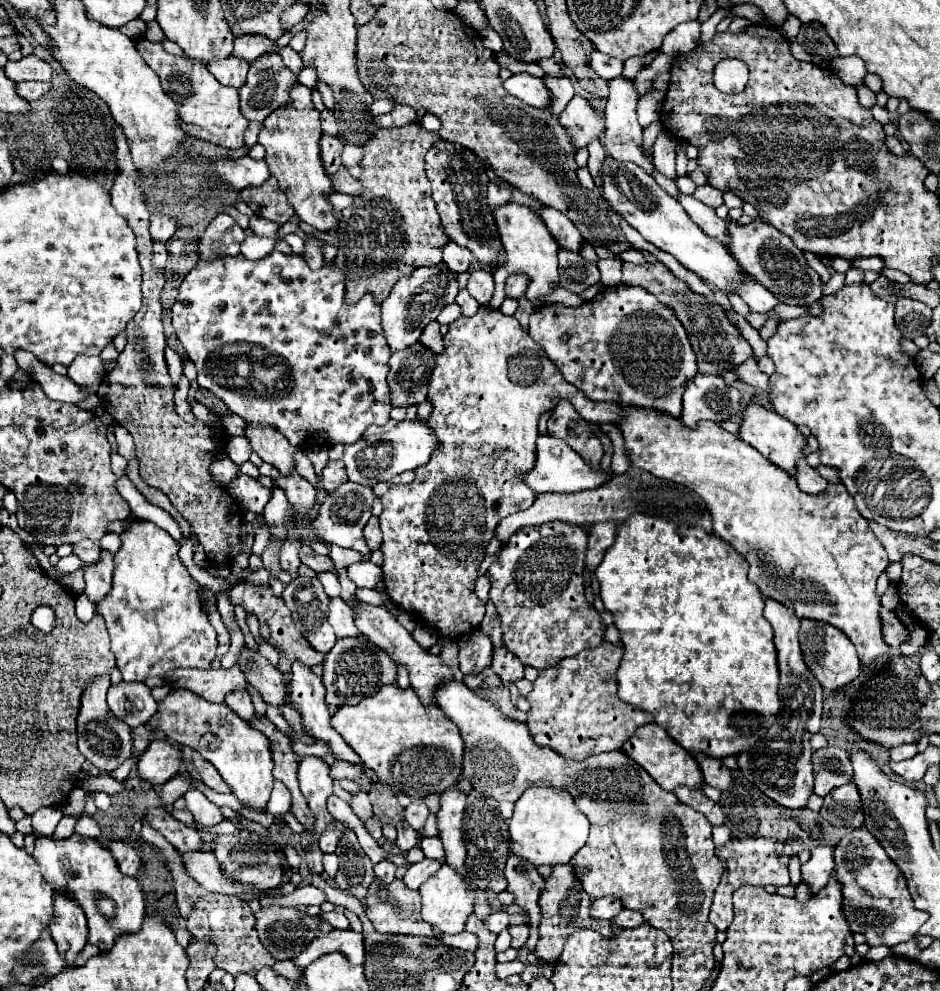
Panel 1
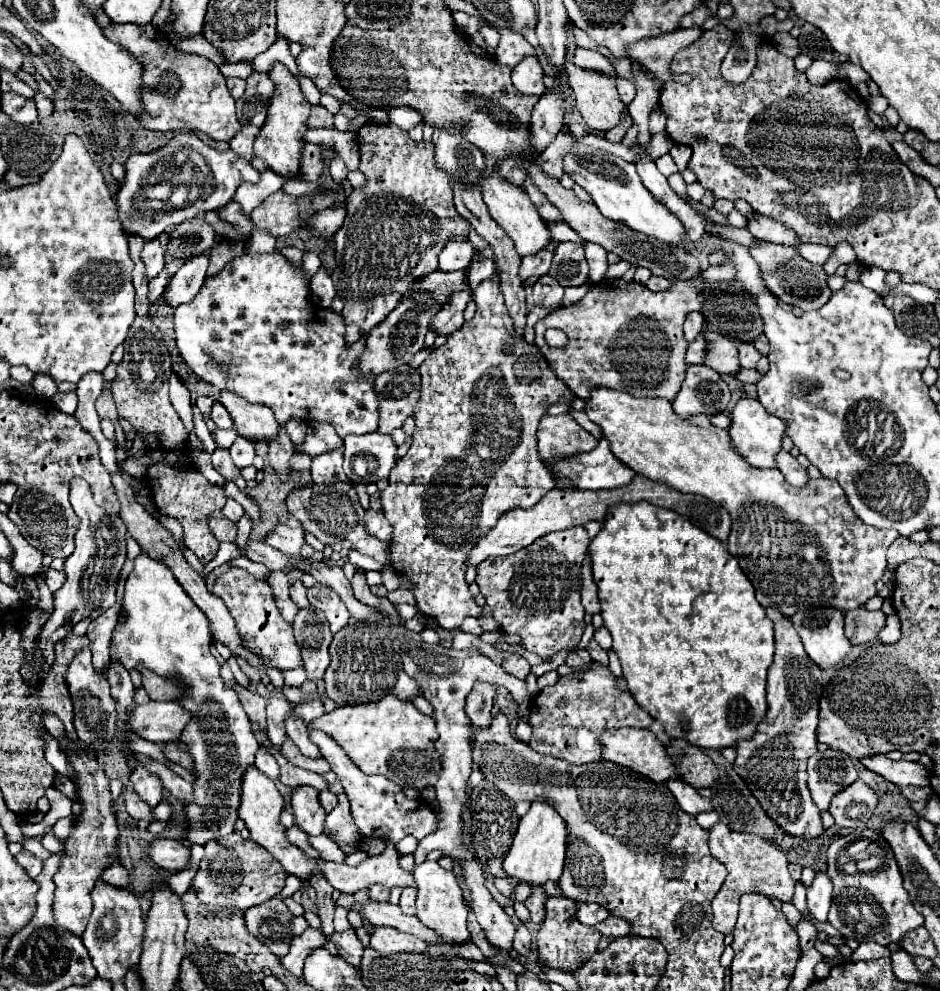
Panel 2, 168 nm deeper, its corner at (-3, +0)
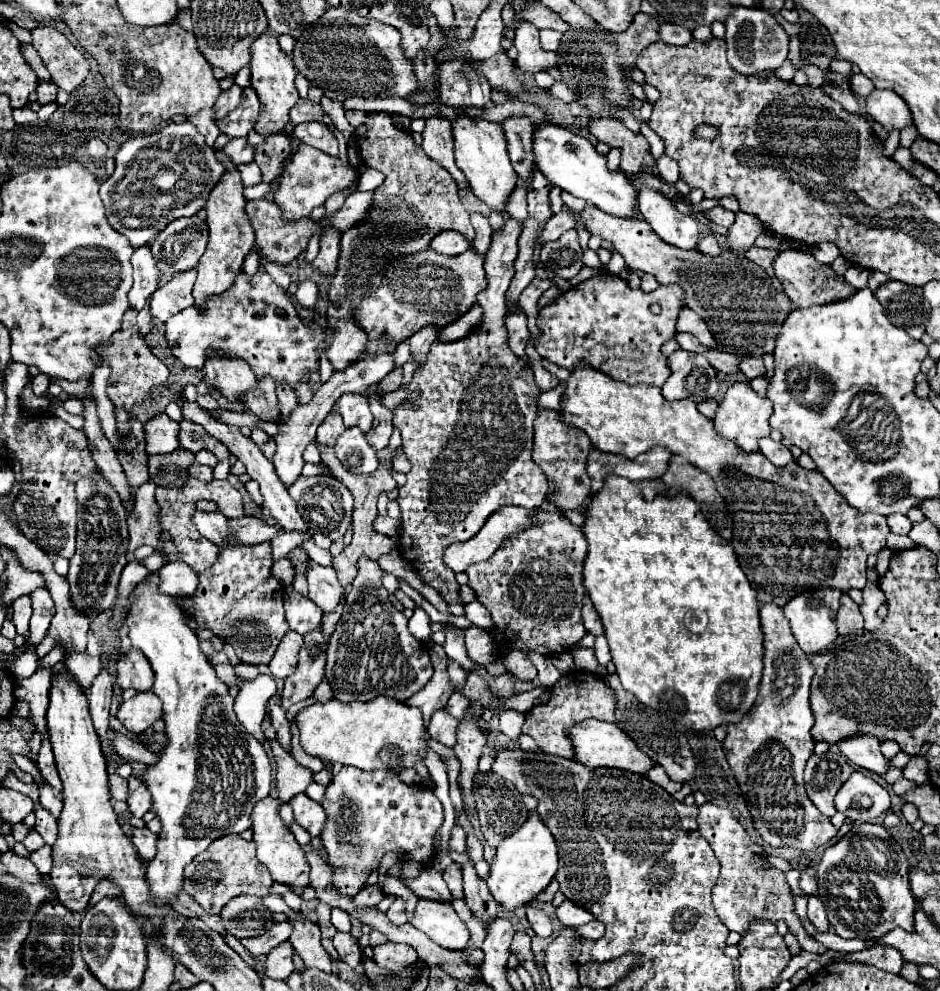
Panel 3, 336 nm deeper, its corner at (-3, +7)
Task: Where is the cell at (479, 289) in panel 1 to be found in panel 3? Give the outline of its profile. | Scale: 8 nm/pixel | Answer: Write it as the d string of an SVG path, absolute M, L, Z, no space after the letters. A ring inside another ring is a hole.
M472 212L472 226L476 230L476 240L472 242L472 246L480 252L480 254L486 254L488 246L490 246L490 236L492 236L492 226L488 222L488 218L480 212Z

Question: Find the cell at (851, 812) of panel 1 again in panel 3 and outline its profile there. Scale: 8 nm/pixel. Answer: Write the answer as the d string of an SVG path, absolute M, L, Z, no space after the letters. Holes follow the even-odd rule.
M856 770L838 790L834 804L852 822L872 822L888 812L890 794L878 782Z

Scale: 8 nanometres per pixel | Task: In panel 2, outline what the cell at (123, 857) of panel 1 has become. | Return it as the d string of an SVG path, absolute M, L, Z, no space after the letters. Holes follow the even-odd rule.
M114 859L114 863L104 869L102 879L114 887L126 887L130 881L130 871L118 859Z

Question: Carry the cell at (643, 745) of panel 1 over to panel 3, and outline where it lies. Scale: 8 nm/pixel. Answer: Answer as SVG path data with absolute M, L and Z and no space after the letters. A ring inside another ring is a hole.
M586 720L586 722L580 722L578 726L572 726L568 730L568 736L574 744L574 760L582 762L590 770L618 768L634 774L644 774L654 766L654 762L642 750L638 750L634 740L628 738L628 734L624 734L616 724L608 724L602 720Z

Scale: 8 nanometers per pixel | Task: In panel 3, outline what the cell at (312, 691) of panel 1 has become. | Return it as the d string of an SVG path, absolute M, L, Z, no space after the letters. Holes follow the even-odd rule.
M344 766L328 784L320 806L326 812L320 838L334 870L332 886L344 896L356 896L366 886L362 878L380 868L386 852L396 852L400 860L418 864L428 864L436 856L434 836L444 822L440 800L426 786L404 784L392 770L362 772Z

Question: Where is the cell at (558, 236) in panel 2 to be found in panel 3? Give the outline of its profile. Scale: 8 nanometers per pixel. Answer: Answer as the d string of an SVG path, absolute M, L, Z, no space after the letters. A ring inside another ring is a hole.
M518 178L516 186L514 186L514 194L510 194L510 202L506 204L506 212L510 214L510 218L514 218L518 222L526 222L526 218L528 218L526 194L528 194L528 186L526 186L526 182L522 182L522 178Z

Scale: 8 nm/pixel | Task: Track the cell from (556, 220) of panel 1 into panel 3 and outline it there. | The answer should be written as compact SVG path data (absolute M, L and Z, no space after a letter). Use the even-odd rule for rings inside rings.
M510 116L500 122L504 130L504 138L508 142L508 156L516 170L516 174L522 180L530 180L532 174L532 146L530 146L530 134L532 134L532 122L528 116Z

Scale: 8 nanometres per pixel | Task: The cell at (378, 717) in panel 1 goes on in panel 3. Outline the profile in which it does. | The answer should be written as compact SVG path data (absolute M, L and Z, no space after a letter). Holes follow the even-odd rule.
M388 696L350 704L344 704L336 698L326 704L316 702L308 708L302 708L296 716L296 722L304 752L320 758L324 764L338 762L342 766L354 766L360 770L412 768L414 764L422 762L428 746L422 712Z

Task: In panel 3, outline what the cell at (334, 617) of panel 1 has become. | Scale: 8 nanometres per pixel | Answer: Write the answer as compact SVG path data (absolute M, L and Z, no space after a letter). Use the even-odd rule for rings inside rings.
M308 558L306 580L308 580L308 590L310 590L310 600L322 612L332 612L340 604L340 598L344 596L344 588L340 586L336 572L330 566L320 566Z

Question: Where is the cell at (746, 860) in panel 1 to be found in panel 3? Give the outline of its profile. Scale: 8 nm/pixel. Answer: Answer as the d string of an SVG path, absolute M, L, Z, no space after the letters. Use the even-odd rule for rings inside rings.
M710 802L700 806L696 822L698 822L698 832L702 834L702 838L708 840L716 858L720 860L720 878L712 890L712 900L714 900L714 908L720 920L728 926L728 930L744 934L744 930L750 926L754 918L770 920L770 922L784 920L788 924L788 930L796 936L803 951L824 954L828 948L824 948L814 938L810 938L806 930L802 928L800 918L794 912L790 886L786 884L782 872L772 868L766 862L766 854L760 854L758 850L752 850L748 846L752 838L746 834L742 824L728 810L714 806Z

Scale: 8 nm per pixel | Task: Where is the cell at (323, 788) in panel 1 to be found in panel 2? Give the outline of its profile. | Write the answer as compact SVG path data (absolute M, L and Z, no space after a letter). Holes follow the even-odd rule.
M302 785L302 789L292 791L292 809L296 825L308 835L320 835L324 829L326 811L320 805L320 791Z

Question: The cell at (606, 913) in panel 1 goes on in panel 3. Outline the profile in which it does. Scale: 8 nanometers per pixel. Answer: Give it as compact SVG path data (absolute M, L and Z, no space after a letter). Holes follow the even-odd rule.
M564 900L558 908L556 908L556 918L562 922L562 926L566 928L576 928L582 926L586 922L590 922L594 916L590 912L586 912L584 908L572 904L570 900Z

